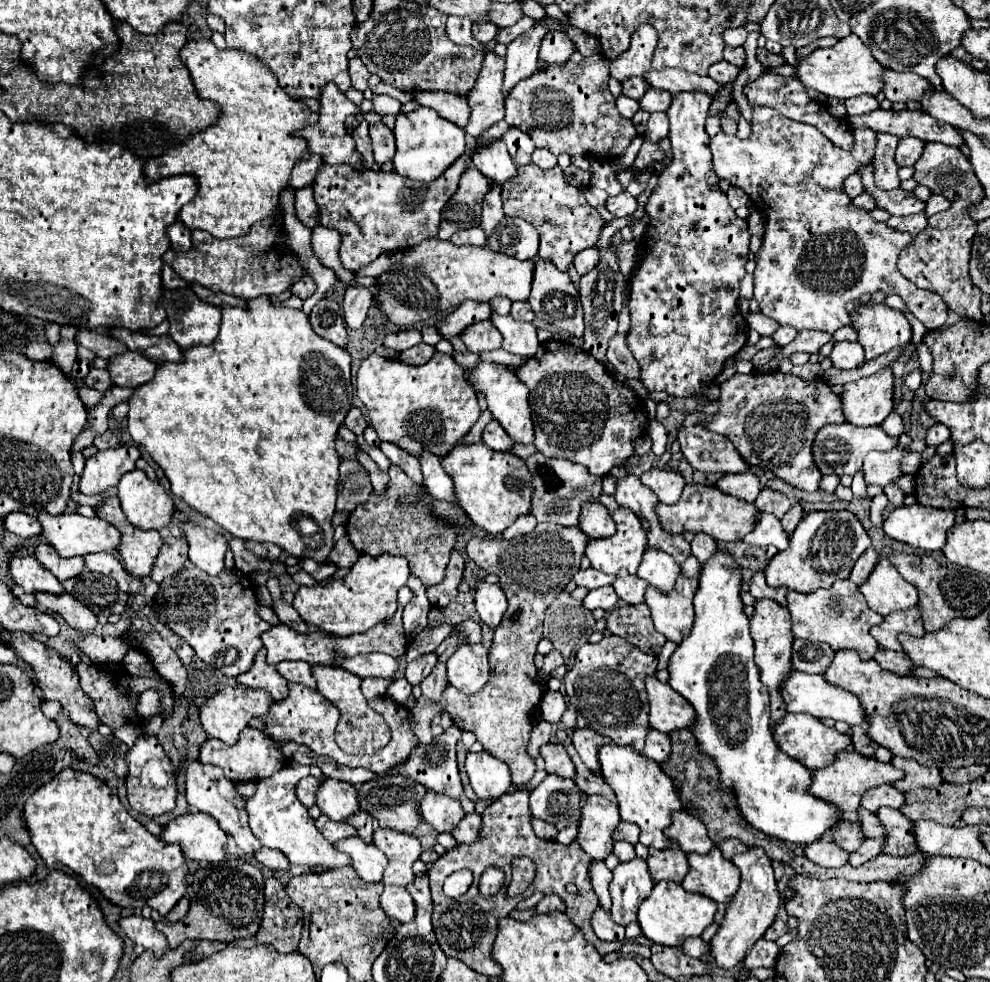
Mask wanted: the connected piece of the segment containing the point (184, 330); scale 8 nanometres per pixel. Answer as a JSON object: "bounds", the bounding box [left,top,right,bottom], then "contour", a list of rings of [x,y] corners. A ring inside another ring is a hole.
{"bounds":[162,288,220,348],"contour":[[[188,288],[164,290],[162,308],[170,322],[168,336],[180,344],[180,348],[190,348],[194,344],[212,344],[220,328],[220,308],[202,302]]]}

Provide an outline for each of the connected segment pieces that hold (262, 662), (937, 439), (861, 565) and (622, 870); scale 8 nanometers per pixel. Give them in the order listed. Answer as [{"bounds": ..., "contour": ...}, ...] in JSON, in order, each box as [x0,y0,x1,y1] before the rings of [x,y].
[{"bounds":[236,648,288,700],"contour":[[[260,648],[256,652],[252,668],[248,672],[240,674],[236,680],[242,686],[266,690],[272,696],[272,700],[284,700],[288,696],[288,680],[284,680],[276,672],[276,668],[272,668],[272,666],[266,664],[266,652],[264,652],[264,648]]]},{"bounds":[926,424,950,446],"contour":[[[934,424],[932,428],[928,428],[926,434],[926,446],[940,446],[942,442],[946,442],[950,438],[950,430],[944,424]]]},{"bounds":[850,548,880,584],"contour":[[[868,548],[858,560],[856,560],[856,564],[854,564],[854,568],[852,568],[852,572],[850,572],[850,580],[854,582],[854,584],[864,584],[866,580],[868,580],[868,576],[870,576],[870,572],[872,572],[872,568],[876,566],[876,562],[880,560],[880,554],[874,550],[874,548]]]},{"bounds":[610,858,654,924],"contour":[[[634,858],[630,862],[620,862],[612,870],[612,882],[610,882],[610,896],[612,896],[612,908],[610,918],[616,924],[630,924],[636,922],[638,908],[644,898],[652,892],[654,880],[650,878],[648,866],[644,858]]]}]

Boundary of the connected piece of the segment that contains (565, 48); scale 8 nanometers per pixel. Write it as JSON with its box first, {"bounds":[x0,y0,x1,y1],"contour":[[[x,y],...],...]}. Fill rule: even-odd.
{"bounds":[538,30,576,68],"contour":[[[554,30],[554,32],[548,32],[548,36],[544,36],[538,60],[544,64],[544,68],[548,68],[552,64],[566,64],[574,52],[576,52],[576,46],[568,38],[568,34]]]}

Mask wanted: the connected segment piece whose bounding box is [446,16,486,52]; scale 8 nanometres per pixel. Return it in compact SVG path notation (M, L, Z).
M448 16L448 22L446 22L446 36L454 42L454 44L470 44L479 51L486 51L484 44L478 43L477 40L472 38L472 22L470 20L464 20L460 16Z

